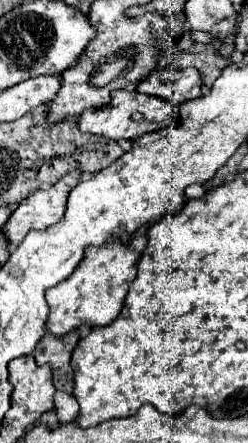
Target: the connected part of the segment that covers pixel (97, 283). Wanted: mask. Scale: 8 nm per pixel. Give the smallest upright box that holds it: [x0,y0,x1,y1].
[46,239,140,335]

